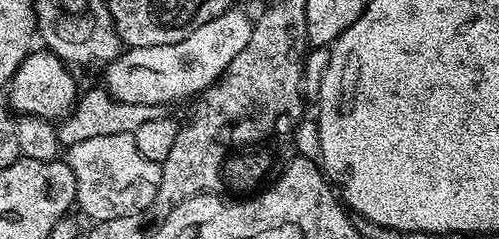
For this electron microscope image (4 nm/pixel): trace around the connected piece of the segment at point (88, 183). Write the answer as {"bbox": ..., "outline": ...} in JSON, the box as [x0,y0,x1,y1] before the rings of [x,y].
{"bbox":[64,134,162,223],"outline":[[[134,134],[99,135],[96,139],[87,139],[81,143],[69,146],[65,150],[64,160],[68,167],[72,167],[72,175],[76,175],[76,205],[82,208],[91,222],[97,223],[108,219],[120,219],[129,213],[142,213],[156,199],[160,187],[162,166],[152,159],[144,159],[136,147]]]}

